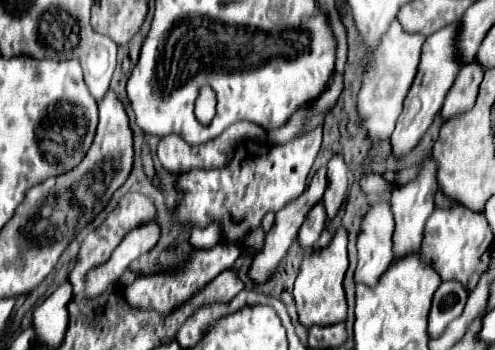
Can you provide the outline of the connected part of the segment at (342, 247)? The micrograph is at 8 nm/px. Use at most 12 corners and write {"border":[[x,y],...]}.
{"border":[[347,232],[305,256],[293,298],[299,322],[345,322]]}

